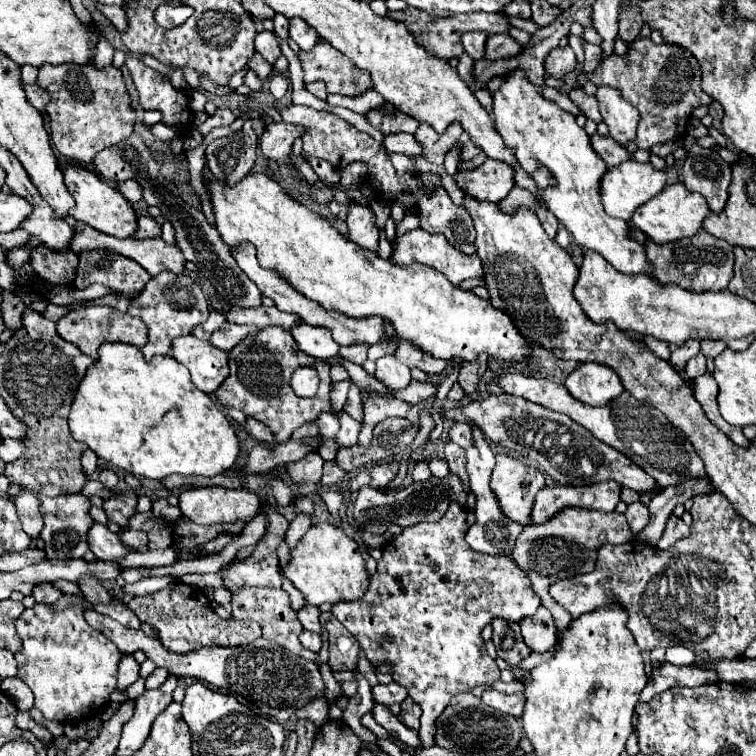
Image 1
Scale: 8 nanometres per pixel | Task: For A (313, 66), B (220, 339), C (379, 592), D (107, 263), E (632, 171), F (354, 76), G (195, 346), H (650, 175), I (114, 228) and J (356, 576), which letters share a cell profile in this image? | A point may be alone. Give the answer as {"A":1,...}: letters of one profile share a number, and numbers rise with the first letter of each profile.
{"A":1,"B":2,"C":3,"D":4,"E":5,"F":1,"G":6,"H":5,"I":7,"J":8}

